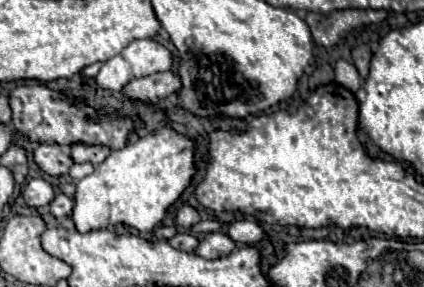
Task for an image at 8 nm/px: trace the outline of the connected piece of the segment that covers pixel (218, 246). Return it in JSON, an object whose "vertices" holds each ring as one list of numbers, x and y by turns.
{"vertices":[[208,233,204,237,200,237,200,243,196,247,196,255,204,257,204,259,220,259,226,257,228,253,232,253,236,249,236,243,226,235,226,233]]}

